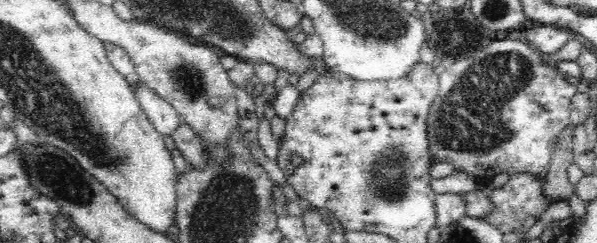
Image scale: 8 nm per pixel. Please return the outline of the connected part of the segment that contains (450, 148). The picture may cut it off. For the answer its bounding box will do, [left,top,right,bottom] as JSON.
[427,40,579,184]

